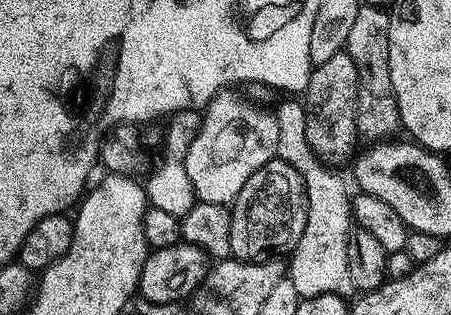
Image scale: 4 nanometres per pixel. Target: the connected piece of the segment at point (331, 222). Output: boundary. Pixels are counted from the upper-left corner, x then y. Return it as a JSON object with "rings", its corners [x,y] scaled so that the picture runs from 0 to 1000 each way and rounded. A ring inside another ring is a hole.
{"rings":[[[656,308],[623,314],[630,317],[608,340],[608,362],[621,400],[612,489],[643,524],[652,524],[652,537],[661,537],[678,587],[683,629],[678,727],[670,727],[670,752],[636,825],[636,883],[647,889],[667,949],[707,937],[778,940],[785,914],[772,851],[772,762],[785,698],[772,594],[736,546],[743,540],[692,479],[687,448],[678,441],[678,359],[672,324]]]}

